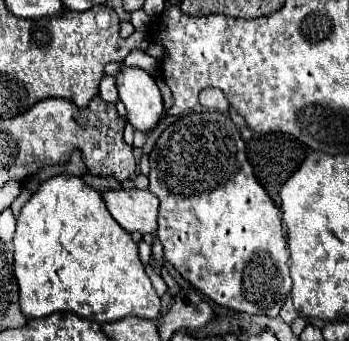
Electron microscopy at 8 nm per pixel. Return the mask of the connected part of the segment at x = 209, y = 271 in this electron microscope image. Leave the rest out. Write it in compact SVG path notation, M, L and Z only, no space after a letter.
M203 111L203 113L191 113L183 119L179 119L177 123L169 125L159 141L155 143L151 155L149 155L149 163L151 163L151 173L149 173L149 191L153 195L159 197L161 205L159 205L159 229L157 229L157 237L165 249L165 259L181 273L183 279L187 279L195 289L199 289L201 293L205 293L211 301L215 301L221 307L233 309L233 311L241 311L241 313L249 313L249 315L267 315L267 317L277 317L285 297L291 291L291 277L289 277L289 251L287 251L287 241L283 237L283 225L279 219L279 211L273 203L273 199L267 195L267 191L257 183L255 175L253 175L253 167L247 161L245 155L245 143L237 131L237 127L233 125L233 121L217 111Z

